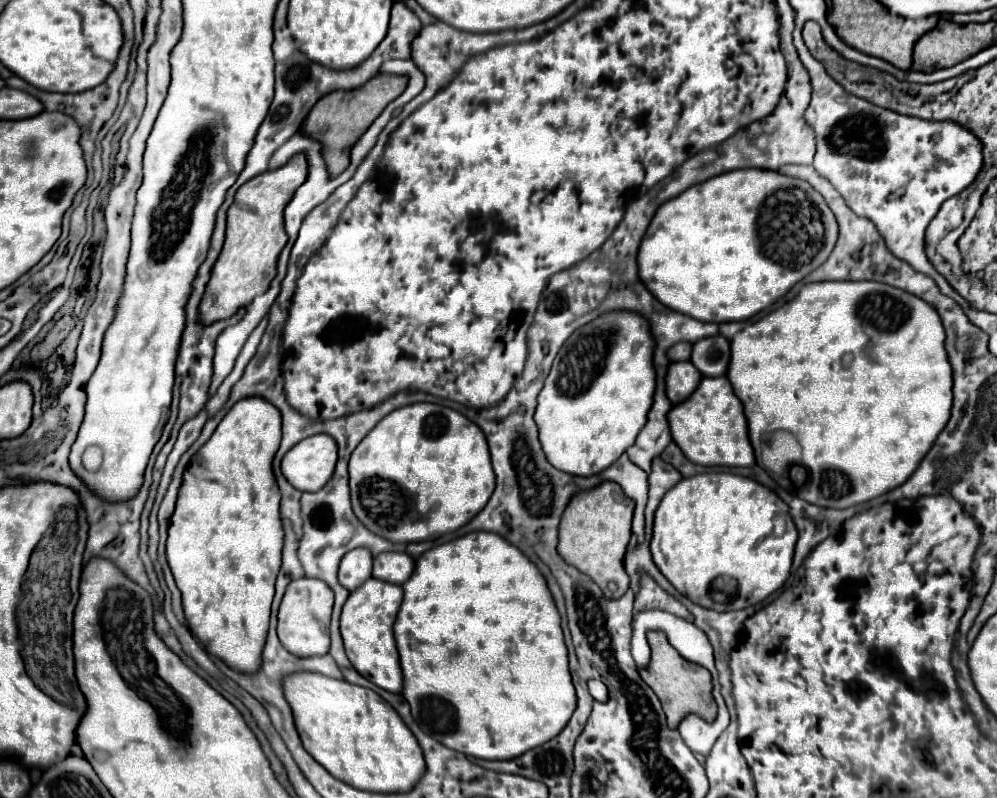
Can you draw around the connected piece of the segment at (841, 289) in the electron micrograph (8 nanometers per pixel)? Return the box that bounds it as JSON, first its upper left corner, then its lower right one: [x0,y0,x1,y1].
[728,280,954,508]

